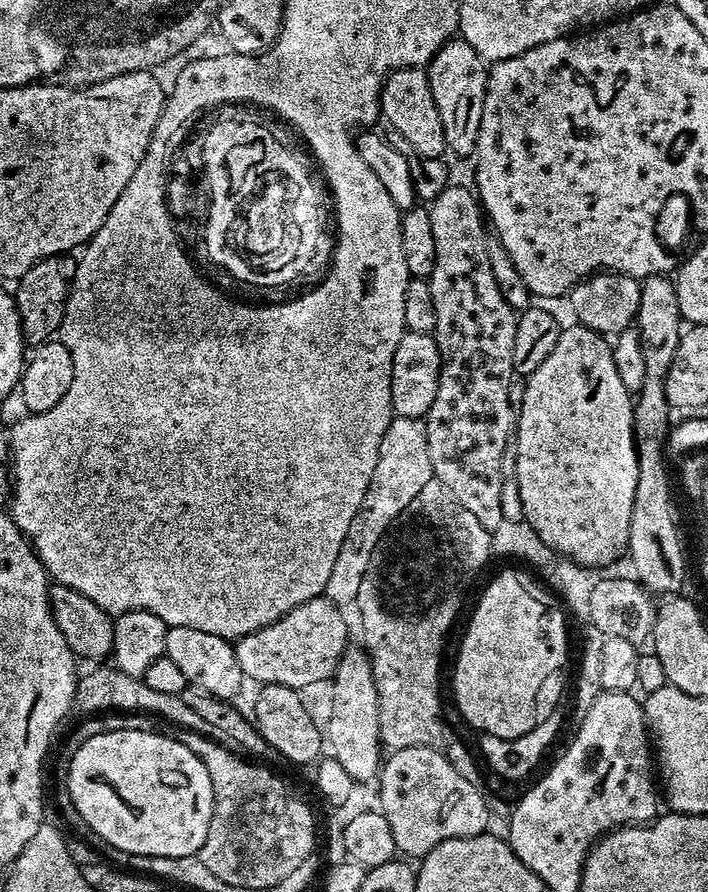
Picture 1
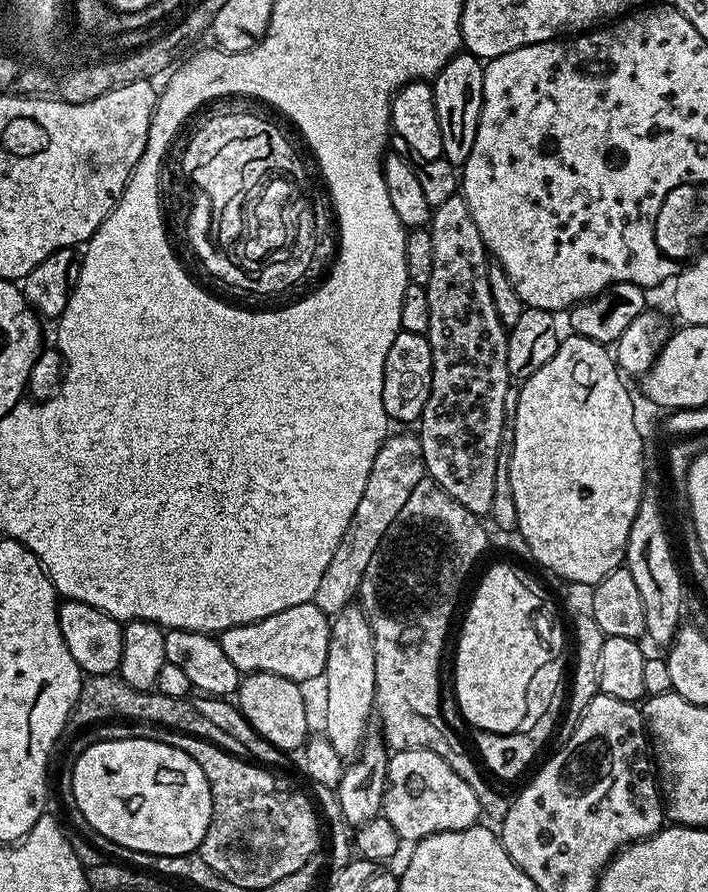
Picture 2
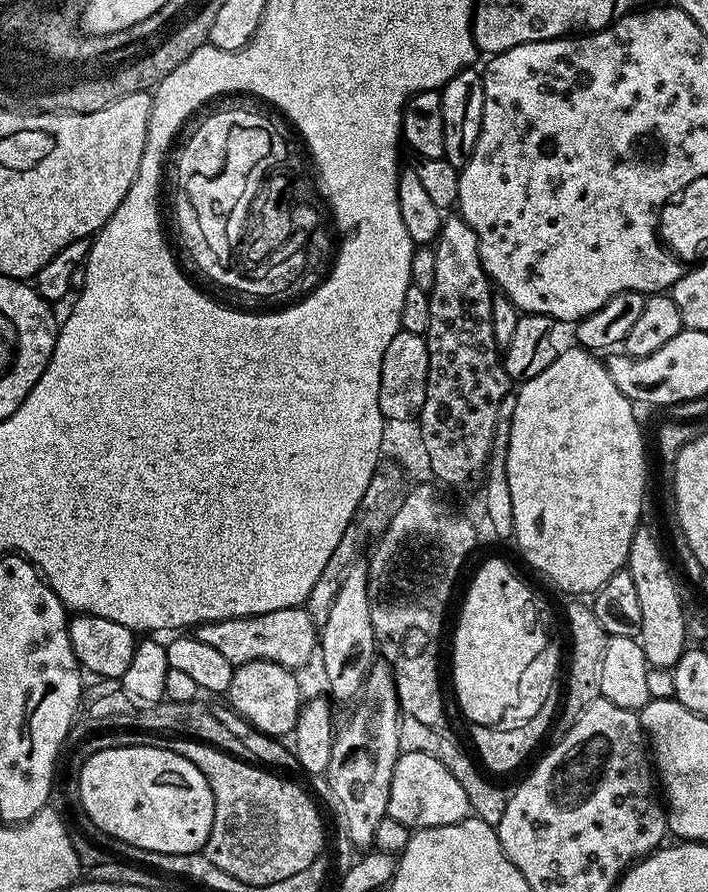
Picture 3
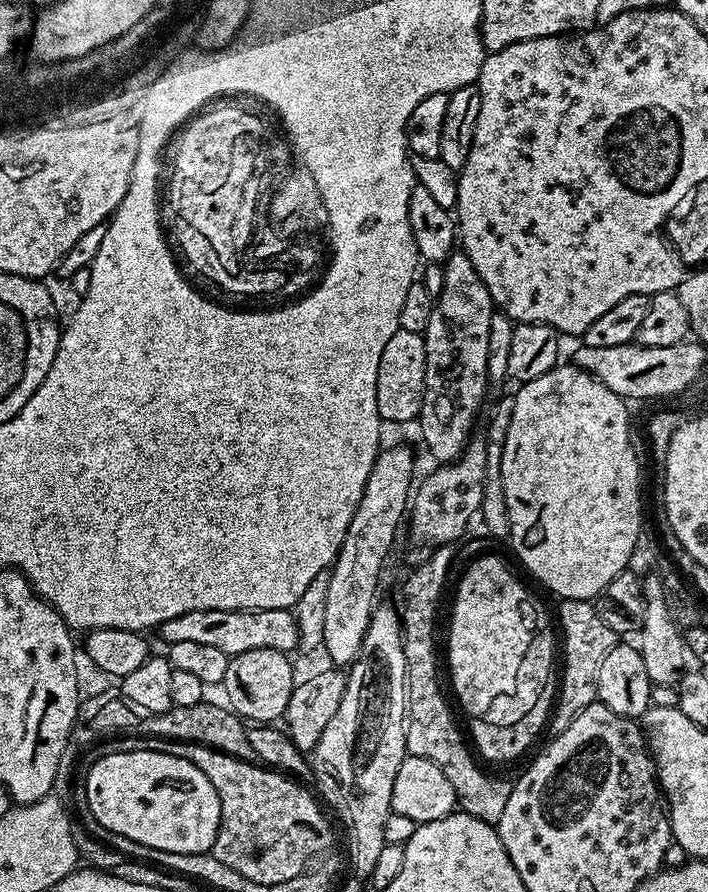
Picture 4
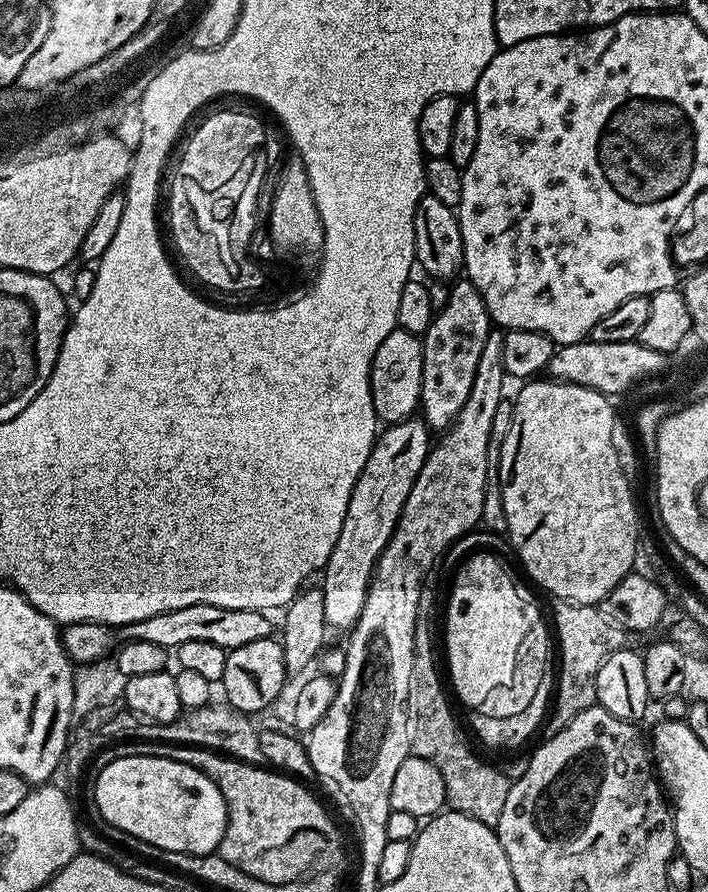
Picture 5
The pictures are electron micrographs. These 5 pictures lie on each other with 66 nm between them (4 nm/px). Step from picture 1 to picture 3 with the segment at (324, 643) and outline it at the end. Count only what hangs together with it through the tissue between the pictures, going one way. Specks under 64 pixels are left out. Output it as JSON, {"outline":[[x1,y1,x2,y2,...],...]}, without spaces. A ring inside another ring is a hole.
{"outline":[[304,606,270,610,257,616,235,616,197,624,194,635,198,642,206,642,206,646,218,650,218,654,222,654,226,662,233,666,255,660,269,660,278,662,278,666,300,670,300,667,311,656,313,659,318,652,318,624]]}

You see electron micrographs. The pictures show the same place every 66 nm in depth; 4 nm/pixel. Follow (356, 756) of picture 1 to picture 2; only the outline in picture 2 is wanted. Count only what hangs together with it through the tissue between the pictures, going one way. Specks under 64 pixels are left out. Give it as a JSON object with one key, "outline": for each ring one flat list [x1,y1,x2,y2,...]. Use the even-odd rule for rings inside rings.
{"outline":[[349,606,342,609,332,620,332,637,324,675,327,679,327,715,323,735,333,744,334,749,343,758,355,757,361,744,366,739,364,731,368,728,368,719,373,719,376,707,376,675,374,674,374,634,370,630,370,622,359,607]]}

